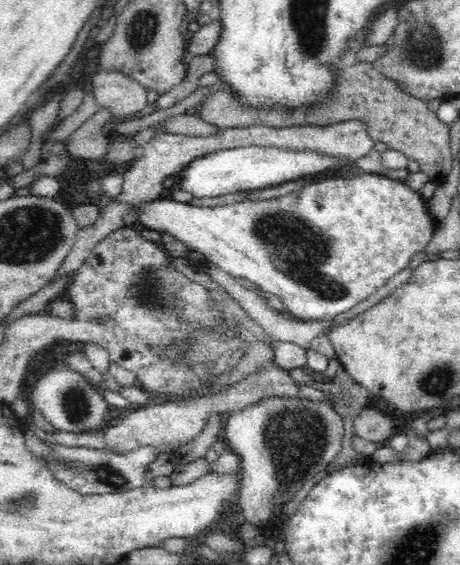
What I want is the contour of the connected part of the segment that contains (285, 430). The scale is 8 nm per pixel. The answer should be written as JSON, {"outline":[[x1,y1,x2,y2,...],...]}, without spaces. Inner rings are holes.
{"outline":[[267,397,263,399,258,405,251,405,246,409,242,410,234,410,228,418,226,418,226,433,224,433,224,437,228,438,226,441,226,447,229,450,232,450,236,456,240,457,240,473,242,474,239,494,236,498,236,504,238,504,238,509,240,509,241,516,243,516,243,522,246,524,250,524,250,526,260,525,270,520,271,516,274,516,274,511,282,511,286,506,288,506,288,502,292,502,292,500,296,500,296,494,298,494,298,490,310,480,310,478,314,478,316,474,320,474,338,454,340,454,342,439,344,436,344,427,342,424,342,419,340,415,338,415,338,408,334,408,334,400,330,401,322,401,322,400,309,400,309,398,296,398,296,400,288,400,288,398,282,398,282,400,278,400,278,398]]}

